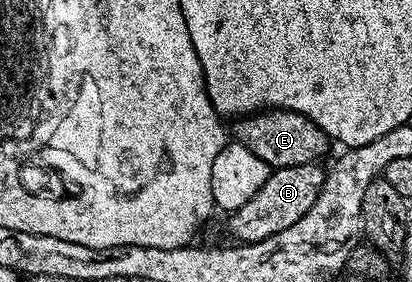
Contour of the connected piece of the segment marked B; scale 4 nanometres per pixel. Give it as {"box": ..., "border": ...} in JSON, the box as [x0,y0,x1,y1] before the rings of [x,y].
{"box":[229,163,327,243],"border":[[[316,163],[313,165],[298,165],[297,167],[281,167],[271,169],[269,179],[265,179],[265,184],[249,203],[242,207],[237,207],[229,214],[231,221],[231,233],[236,242],[246,243],[248,241],[260,241],[269,239],[269,235],[277,235],[277,231],[285,231],[285,227],[293,227],[313,203],[321,195],[321,187],[325,183],[327,174],[324,166]]]}

